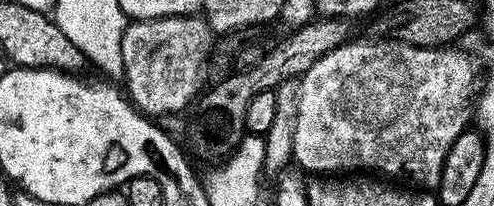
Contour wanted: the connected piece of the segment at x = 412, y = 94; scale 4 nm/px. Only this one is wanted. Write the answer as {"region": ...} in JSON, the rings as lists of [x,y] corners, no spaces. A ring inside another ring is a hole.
{"region":[[[371,38],[368,41],[368,44],[348,42],[339,48],[334,48],[332,52],[325,54],[325,58],[313,62],[313,66],[309,66],[309,70],[303,73],[298,81],[297,130],[293,130],[294,163],[307,174],[310,172],[315,172],[311,174],[378,174],[380,177],[394,178],[396,181],[406,182],[408,185],[418,186],[423,190],[434,190],[439,184],[441,166],[445,162],[445,154],[449,154],[449,146],[453,146],[457,134],[468,131],[470,124],[467,123],[470,120],[472,123],[473,120],[473,97],[477,92],[477,84],[475,88],[476,57],[462,52],[459,46],[418,48],[390,38]]]}

